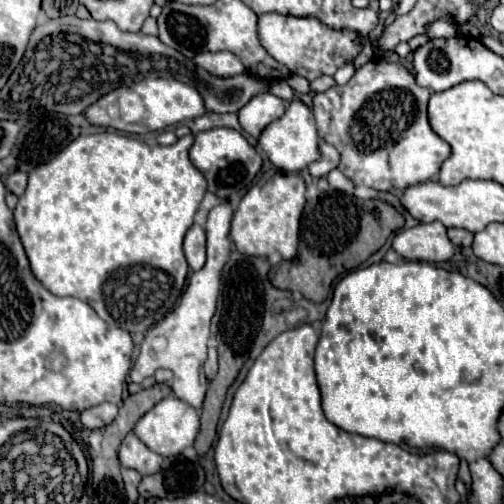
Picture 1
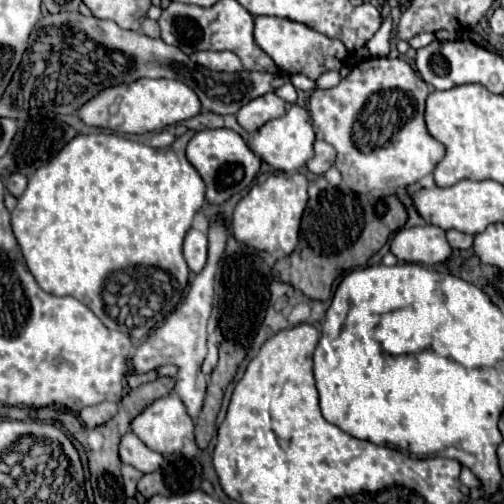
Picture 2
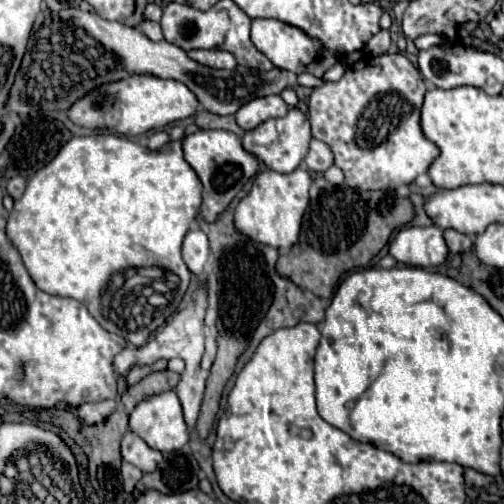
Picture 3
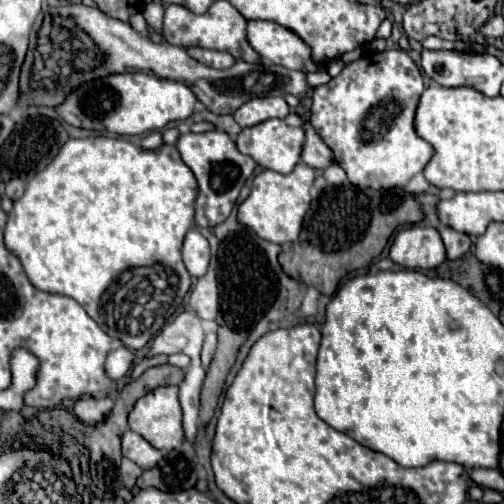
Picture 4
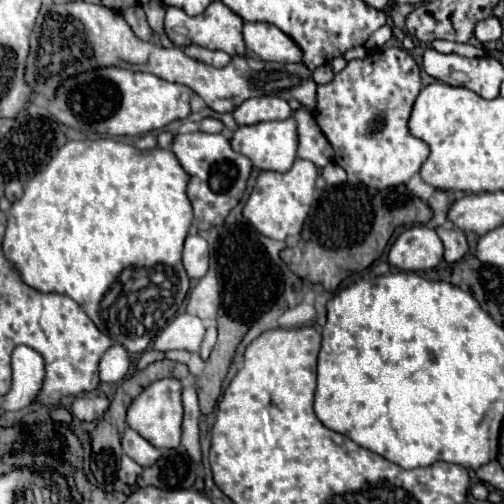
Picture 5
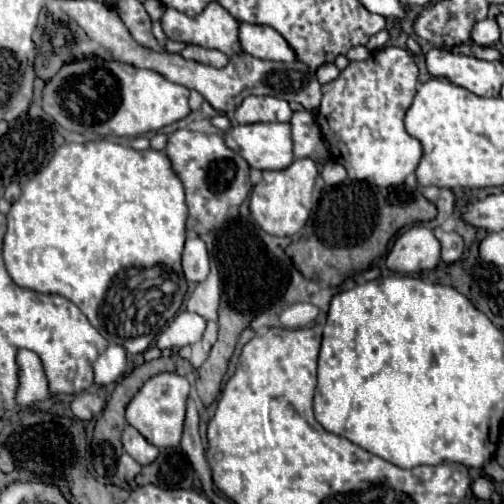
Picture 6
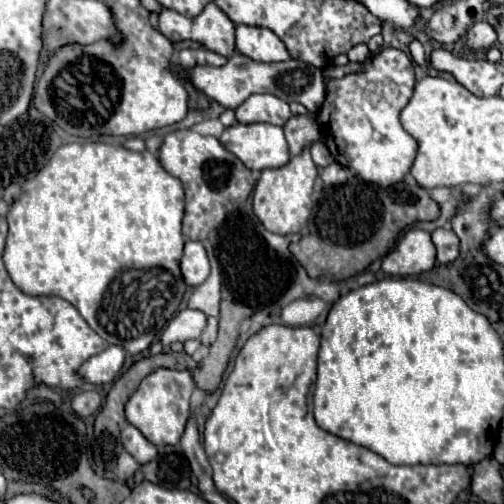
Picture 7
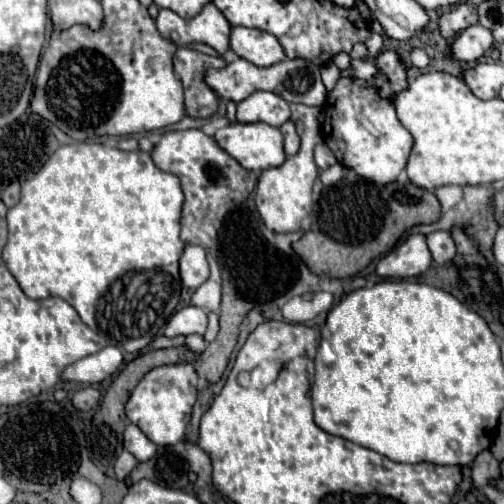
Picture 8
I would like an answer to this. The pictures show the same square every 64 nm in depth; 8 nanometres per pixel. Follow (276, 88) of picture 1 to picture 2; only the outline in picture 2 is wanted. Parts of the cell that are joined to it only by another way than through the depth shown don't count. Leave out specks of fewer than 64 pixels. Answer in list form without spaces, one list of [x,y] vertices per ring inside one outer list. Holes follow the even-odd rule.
[[[288,82],[288,84],[282,84],[280,88],[276,88],[276,92],[274,92],[276,96],[280,96],[282,100],[286,100],[288,104],[294,104],[296,102],[296,88]]]

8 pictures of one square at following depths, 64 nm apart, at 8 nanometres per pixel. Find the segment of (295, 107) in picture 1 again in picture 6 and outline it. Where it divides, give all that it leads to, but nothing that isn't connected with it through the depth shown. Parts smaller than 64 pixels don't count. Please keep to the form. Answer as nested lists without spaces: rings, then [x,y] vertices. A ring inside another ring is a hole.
[[[288,122],[234,124],[224,134],[226,146],[242,154],[250,168],[284,170],[292,164],[292,132]]]

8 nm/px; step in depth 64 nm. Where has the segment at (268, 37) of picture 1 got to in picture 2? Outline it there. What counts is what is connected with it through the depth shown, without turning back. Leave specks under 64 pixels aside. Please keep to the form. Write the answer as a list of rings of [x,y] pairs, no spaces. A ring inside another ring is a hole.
[[[258,16],[254,40],[280,66],[280,70],[288,74],[306,74],[312,80],[318,80],[318,76],[324,72],[340,70],[344,66],[344,60],[352,54],[348,48],[344,48],[342,40],[324,36],[322,32],[308,28],[306,24],[284,20],[278,16]]]

